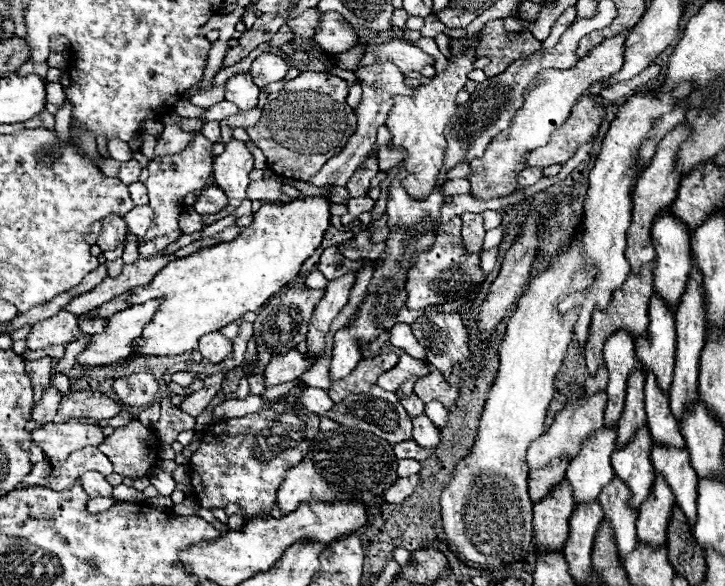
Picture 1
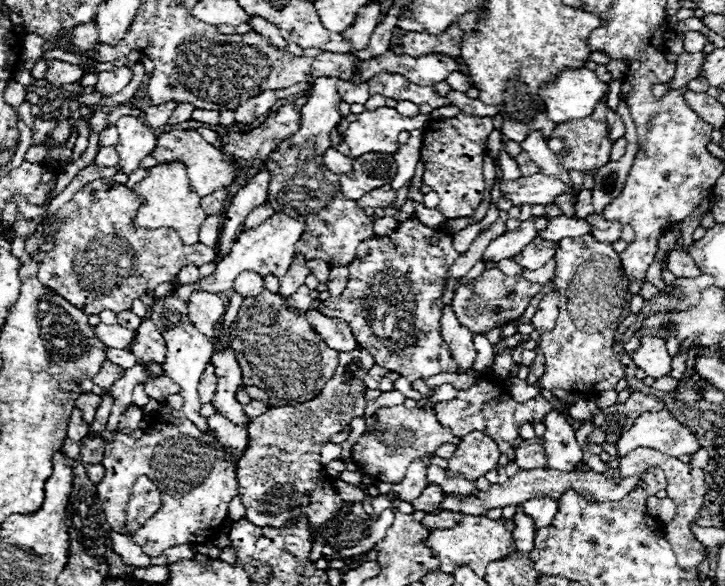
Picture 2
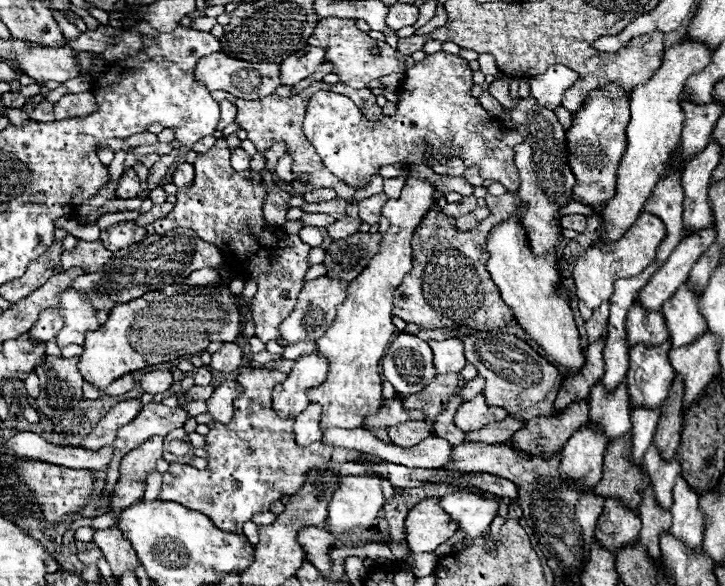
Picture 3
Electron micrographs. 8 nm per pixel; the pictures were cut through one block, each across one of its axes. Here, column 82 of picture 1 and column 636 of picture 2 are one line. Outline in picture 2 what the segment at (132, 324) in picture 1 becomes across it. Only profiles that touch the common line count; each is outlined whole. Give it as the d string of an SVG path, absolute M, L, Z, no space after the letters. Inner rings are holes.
M642 336L640 348L632 352L630 358L652 378L668 376L672 370L672 356L666 350L666 340L658 336Z

